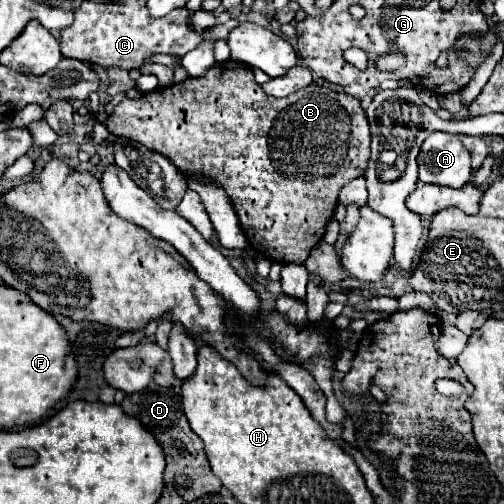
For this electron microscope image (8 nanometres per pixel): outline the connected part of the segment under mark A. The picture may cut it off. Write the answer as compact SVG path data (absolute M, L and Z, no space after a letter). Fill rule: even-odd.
M444 131L426 137L418 153L418 169L422 183L446 187L462 187L472 175L468 149L462 145L458 135Z

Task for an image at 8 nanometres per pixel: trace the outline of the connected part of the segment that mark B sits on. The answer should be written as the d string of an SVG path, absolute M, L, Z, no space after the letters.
M226 61L222 65L214 65L208 73L204 73L202 77L188 77L182 83L174 83L166 89L154 89L152 93L144 93L140 99L124 99L120 101L110 117L108 117L108 129L114 135L122 135L122 137L132 137L134 141L142 143L144 147L148 147L150 151L158 151L164 157L168 157L186 179L210 179L210 181L218 181L222 183L224 191L228 193L238 217L240 217L240 225L246 233L248 245L252 249L256 249L262 257L270 259L270 261L278 261L278 263L304 263L310 255L310 251L324 239L324 231L328 221L334 217L334 209L338 205L338 193L344 185L348 185L352 179L360 177L366 173L368 167L368 159L370 159L370 125L368 125L368 117L360 105L360 99L350 97L348 93L338 93L334 89L330 89L328 85L318 85L312 83L288 97L282 99L274 99L272 95L264 93L262 85L252 81L252 69L248 67L234 67L232 61Z

